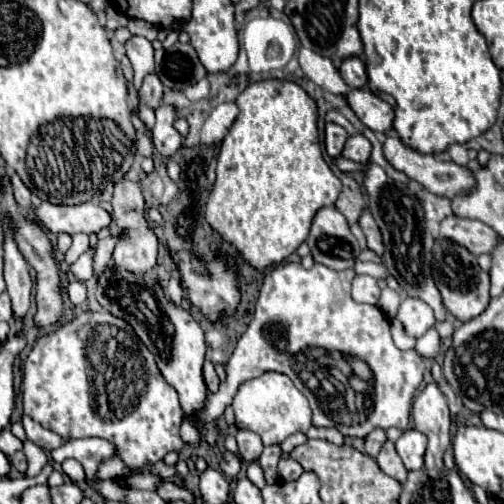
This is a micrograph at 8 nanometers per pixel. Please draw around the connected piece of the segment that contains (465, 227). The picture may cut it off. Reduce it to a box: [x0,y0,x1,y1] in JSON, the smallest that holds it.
[441,215,499,255]

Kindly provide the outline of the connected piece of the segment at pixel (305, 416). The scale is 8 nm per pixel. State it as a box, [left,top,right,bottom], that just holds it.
[233,373,311,445]

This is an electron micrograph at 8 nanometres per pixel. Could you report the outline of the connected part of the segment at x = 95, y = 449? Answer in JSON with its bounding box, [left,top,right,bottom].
[51,437,115,481]

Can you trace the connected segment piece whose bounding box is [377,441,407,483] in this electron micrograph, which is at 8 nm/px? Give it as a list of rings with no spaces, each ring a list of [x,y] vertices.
[[[387,441],[387,443],[383,445],[381,453],[377,455],[377,463],[379,463],[379,467],[381,467],[389,477],[393,477],[393,479],[397,479],[397,481],[401,481],[401,483],[407,479],[407,469],[405,469],[405,465],[403,465],[401,457],[397,455],[395,445],[393,445],[391,441]]]

